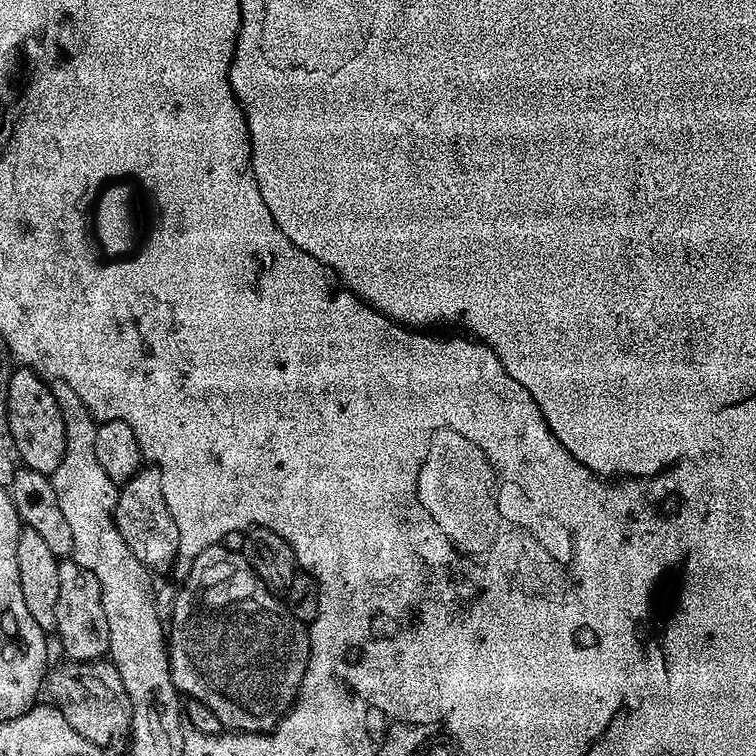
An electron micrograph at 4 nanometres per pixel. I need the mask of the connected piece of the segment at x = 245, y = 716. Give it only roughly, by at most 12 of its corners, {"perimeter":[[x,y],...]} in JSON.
{"perimeter":[[244,552],[179,585],[172,684],[229,733],[271,732],[308,669],[305,621]]}

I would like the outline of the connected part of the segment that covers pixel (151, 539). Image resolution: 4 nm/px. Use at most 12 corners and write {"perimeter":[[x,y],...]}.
{"perimeter":[[141,467],[116,494],[116,529],[153,573],[176,563],[162,474]]}

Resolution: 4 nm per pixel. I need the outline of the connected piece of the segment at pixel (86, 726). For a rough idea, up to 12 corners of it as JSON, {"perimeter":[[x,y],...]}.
{"perimeter":[[111,659],[47,673],[47,699],[97,748],[125,743],[132,703]]}

